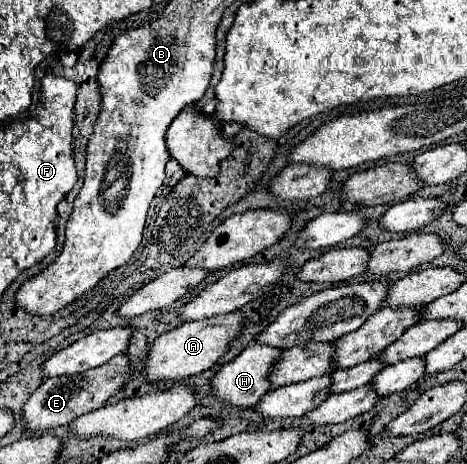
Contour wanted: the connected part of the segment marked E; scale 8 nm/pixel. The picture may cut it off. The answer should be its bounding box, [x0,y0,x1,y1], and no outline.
[22,355,128,431]

